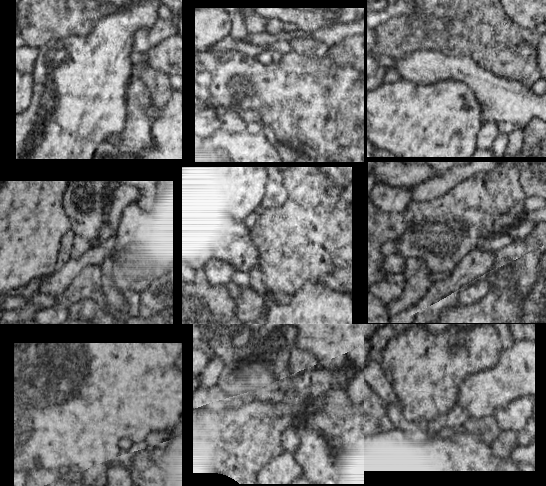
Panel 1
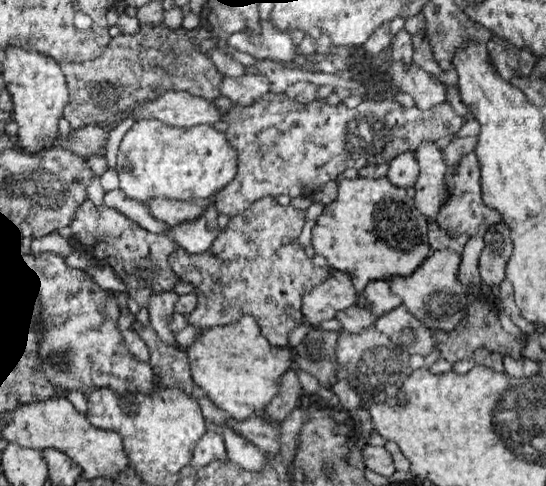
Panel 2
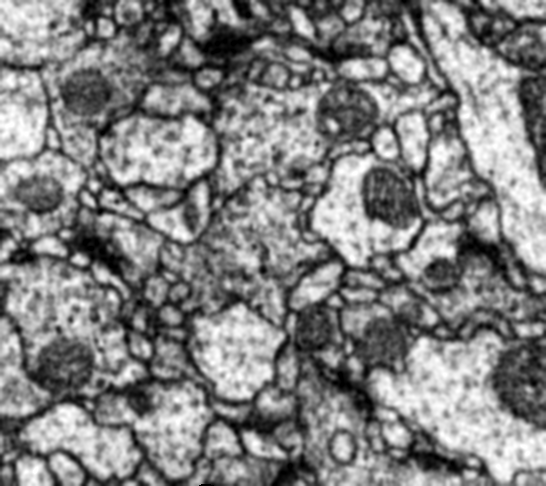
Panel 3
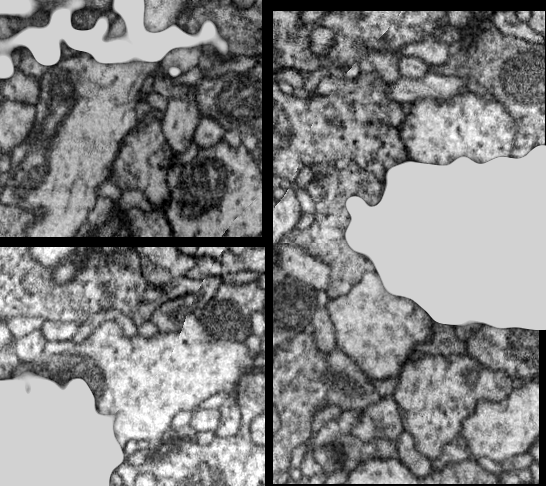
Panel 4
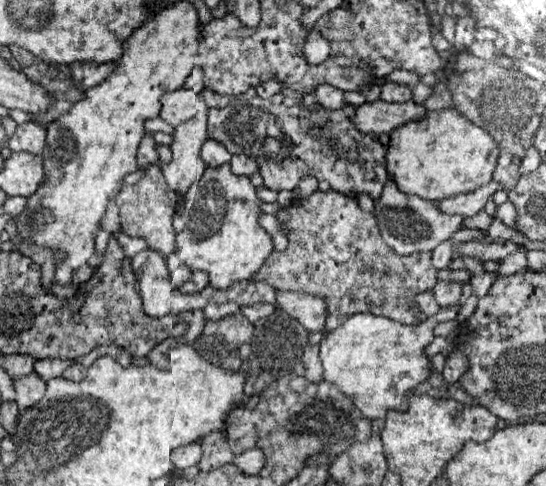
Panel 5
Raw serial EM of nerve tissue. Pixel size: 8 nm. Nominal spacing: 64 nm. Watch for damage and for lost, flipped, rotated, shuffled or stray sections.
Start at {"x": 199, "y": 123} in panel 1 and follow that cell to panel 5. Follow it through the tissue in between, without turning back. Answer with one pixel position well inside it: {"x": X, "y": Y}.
{"x": 214, "y": 155}

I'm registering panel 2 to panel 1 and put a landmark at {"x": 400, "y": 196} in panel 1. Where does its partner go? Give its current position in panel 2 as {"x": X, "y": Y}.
{"x": 192, "y": 237}

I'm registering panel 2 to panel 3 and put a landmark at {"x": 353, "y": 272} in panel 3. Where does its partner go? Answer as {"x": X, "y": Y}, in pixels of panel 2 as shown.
{"x": 356, "y": 297}

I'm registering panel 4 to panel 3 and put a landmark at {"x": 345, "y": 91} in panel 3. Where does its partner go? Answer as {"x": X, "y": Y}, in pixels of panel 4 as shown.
{"x": 246, "y": 81}

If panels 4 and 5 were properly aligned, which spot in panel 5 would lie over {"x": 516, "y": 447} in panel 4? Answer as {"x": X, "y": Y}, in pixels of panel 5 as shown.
{"x": 503, "y": 485}

